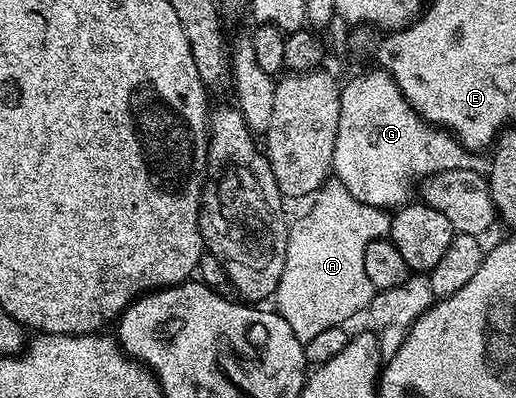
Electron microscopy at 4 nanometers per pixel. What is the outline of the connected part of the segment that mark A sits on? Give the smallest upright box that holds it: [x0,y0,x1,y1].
[276,179,391,343]

